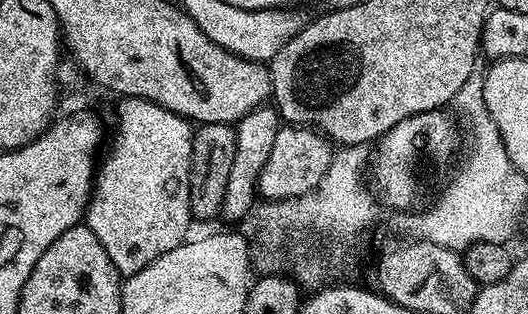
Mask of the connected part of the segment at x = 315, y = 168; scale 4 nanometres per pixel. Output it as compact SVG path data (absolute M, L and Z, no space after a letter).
M283 125L275 137L275 146L263 164L263 173L259 173L257 193L262 200L298 199L301 195L314 190L323 181L327 169L333 163L335 147L320 131L311 127Z

